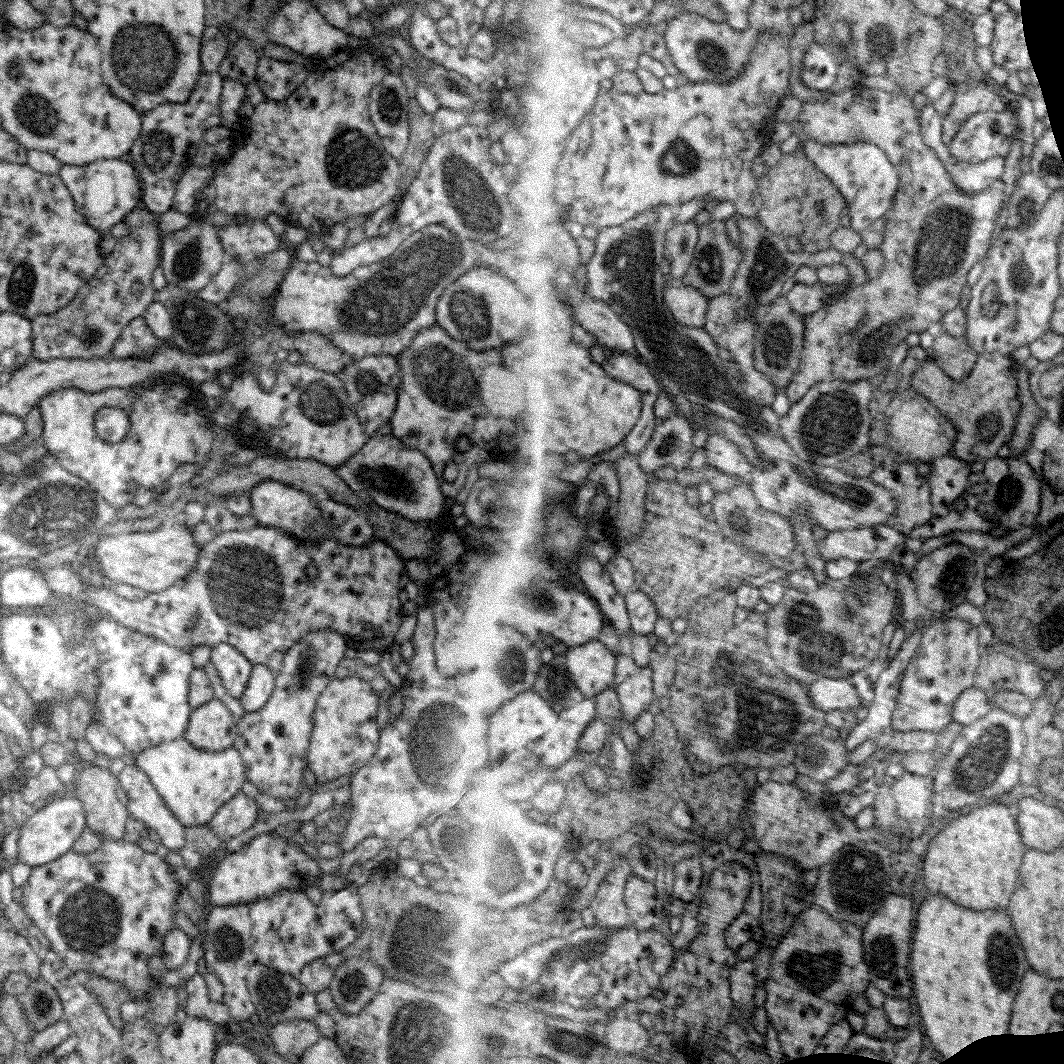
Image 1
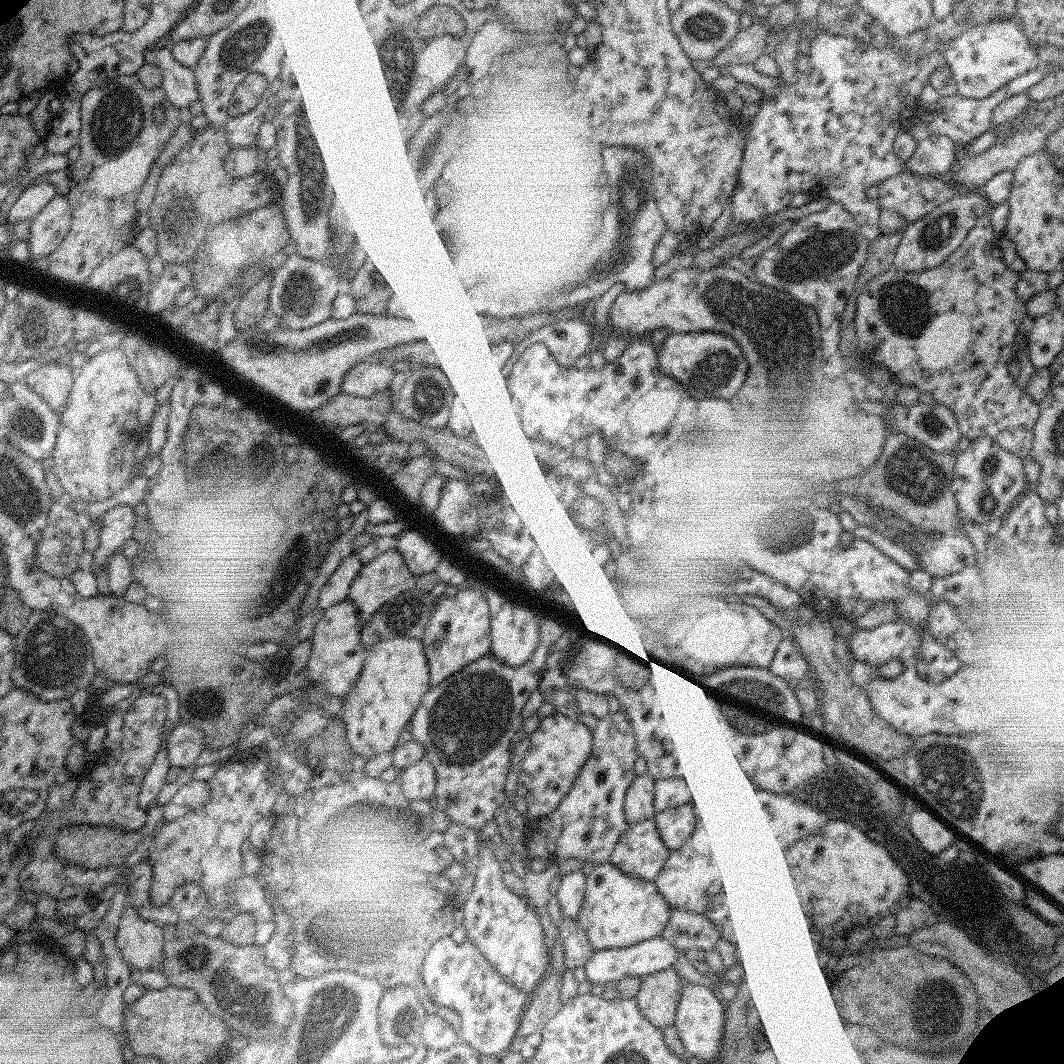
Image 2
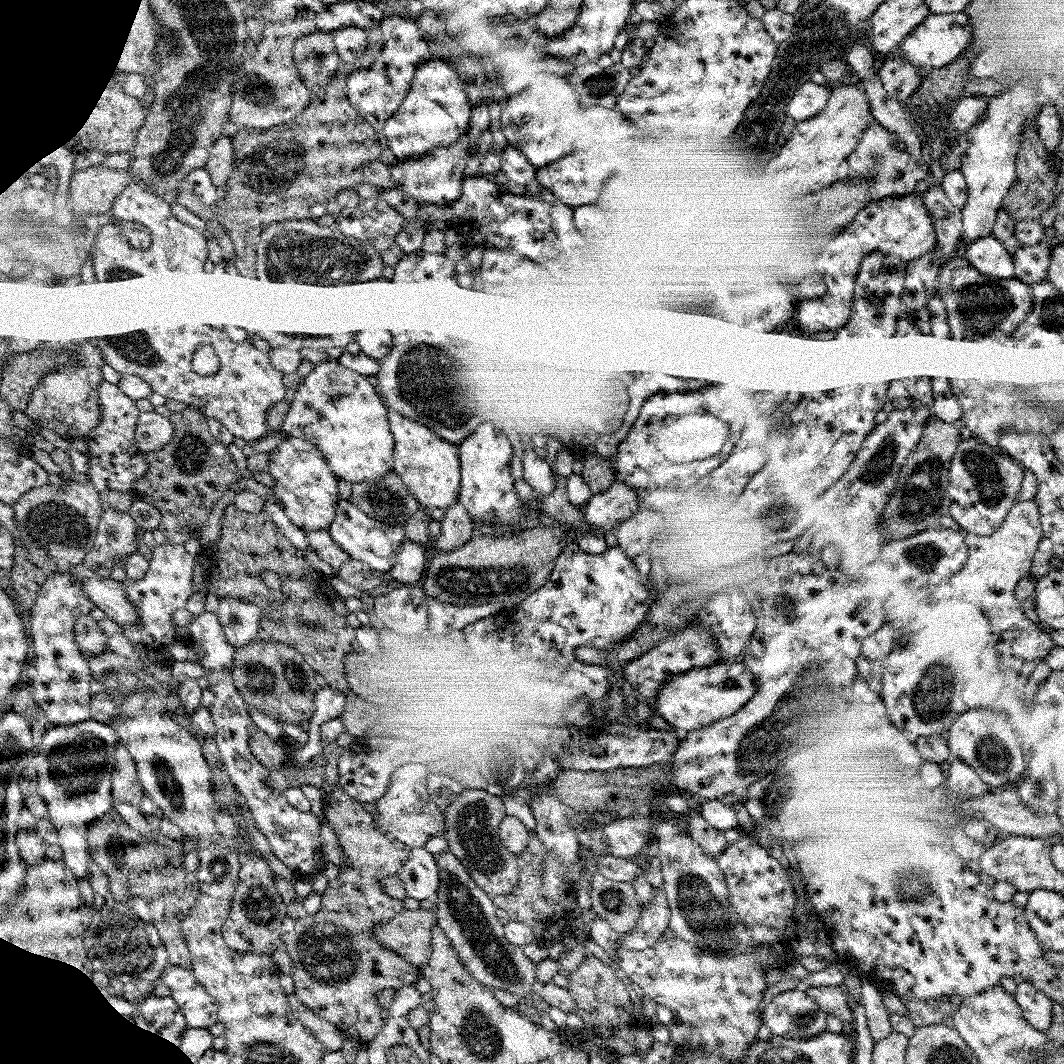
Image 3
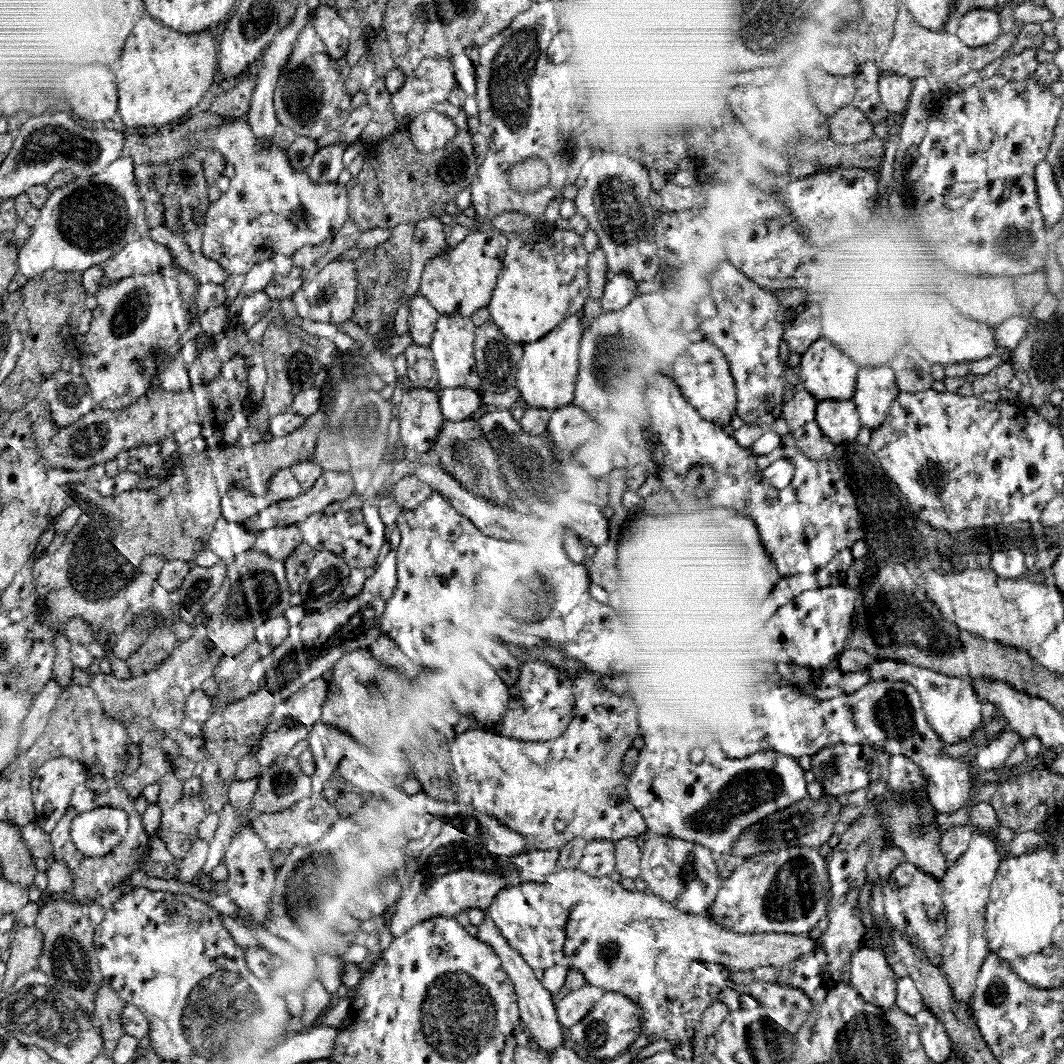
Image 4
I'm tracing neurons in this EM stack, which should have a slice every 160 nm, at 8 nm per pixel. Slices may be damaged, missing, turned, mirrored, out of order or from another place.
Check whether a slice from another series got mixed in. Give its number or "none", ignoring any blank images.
none

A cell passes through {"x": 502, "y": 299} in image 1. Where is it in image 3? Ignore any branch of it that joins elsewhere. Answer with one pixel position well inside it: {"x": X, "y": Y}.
{"x": 702, "y": 697}

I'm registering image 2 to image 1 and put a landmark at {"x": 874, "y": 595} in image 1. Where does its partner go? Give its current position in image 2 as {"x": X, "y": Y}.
{"x": 207, "y": 393}

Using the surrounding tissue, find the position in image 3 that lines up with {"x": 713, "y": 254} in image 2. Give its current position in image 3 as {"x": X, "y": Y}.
{"x": 757, "y": 797}

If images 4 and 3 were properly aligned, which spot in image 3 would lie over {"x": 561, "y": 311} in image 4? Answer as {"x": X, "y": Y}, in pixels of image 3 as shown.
{"x": 369, "y": 413}

